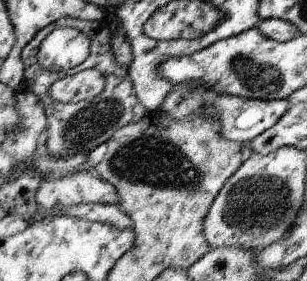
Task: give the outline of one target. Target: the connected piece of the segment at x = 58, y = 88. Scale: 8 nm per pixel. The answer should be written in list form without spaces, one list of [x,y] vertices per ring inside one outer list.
[[[97,68],[83,70],[52,83],[48,95],[61,103],[91,99],[107,88],[107,79]]]

